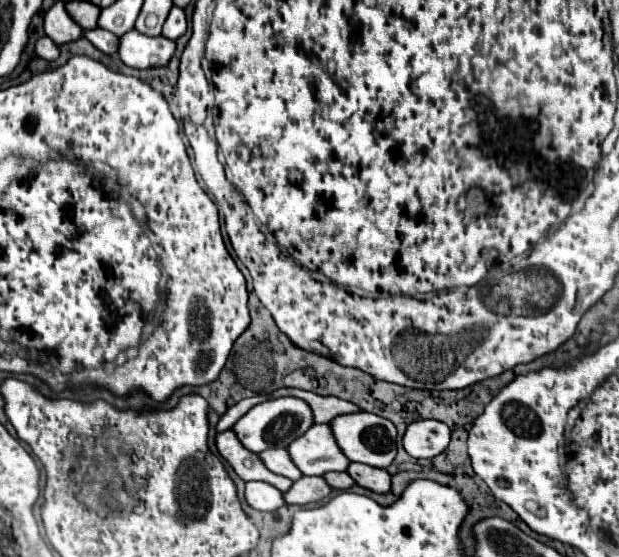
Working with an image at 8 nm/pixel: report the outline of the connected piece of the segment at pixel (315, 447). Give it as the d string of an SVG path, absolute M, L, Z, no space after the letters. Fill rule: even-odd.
M329 425L311 427L305 435L293 441L287 447L287 451L303 475L325 475L329 471L345 471L351 465L351 461L345 459L345 453L341 453L341 447L337 445L337 439L333 437L333 431L329 429Z

